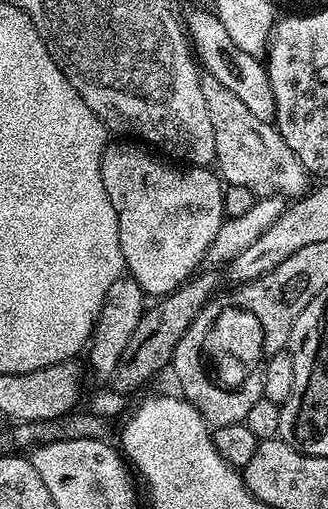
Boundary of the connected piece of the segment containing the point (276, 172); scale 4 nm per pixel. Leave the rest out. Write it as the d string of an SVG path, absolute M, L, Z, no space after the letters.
M207 72L201 74L201 87L203 100L207 100L207 116L211 116L211 128L215 128L215 166L220 177L230 186L251 188L258 198L284 196L296 200L302 197L310 189L311 175L295 152L287 148L287 140L283 140L276 125L257 119L229 89L223 88L223 84Z

